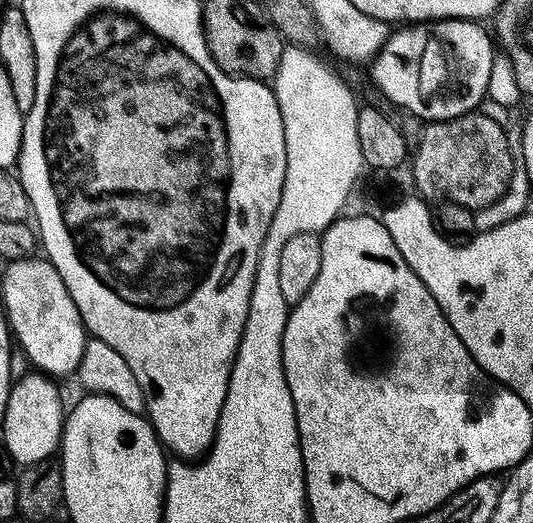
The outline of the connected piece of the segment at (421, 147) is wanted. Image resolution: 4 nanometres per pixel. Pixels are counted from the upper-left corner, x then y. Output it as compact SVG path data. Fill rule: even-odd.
M474 110L468 112L463 116L455 117L453 120L434 120L426 123L421 129L421 141L416 144L411 152L411 164L413 160L413 184L418 193L426 201L429 202L442 202L457 203L459 206L467 207L472 210L478 210L483 207L491 206L508 188L508 183L511 182L512 172L515 169L515 162L513 162L513 156L515 160L515 148L509 145L509 136L501 129L501 124L497 120L492 120L489 116L484 116L481 110Z

